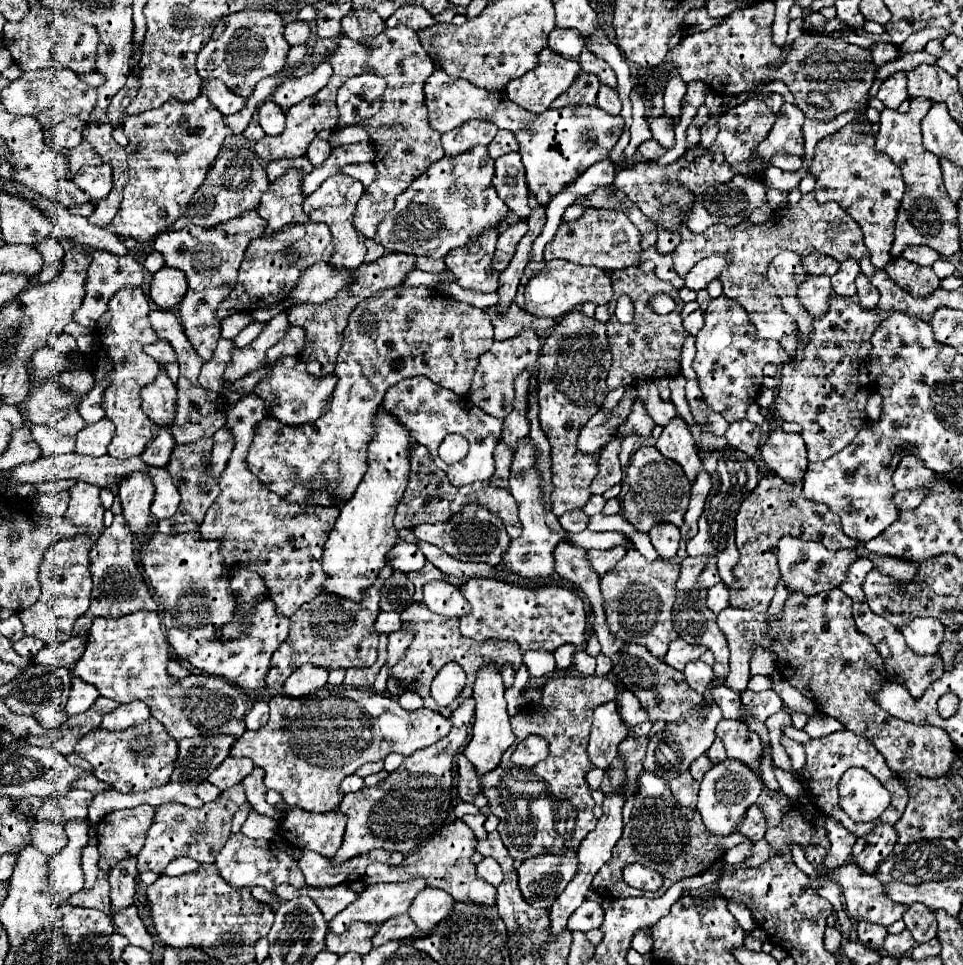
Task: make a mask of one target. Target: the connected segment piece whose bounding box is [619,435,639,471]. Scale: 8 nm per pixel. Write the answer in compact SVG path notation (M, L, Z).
M630 436L623 441L623 445L621 445L621 453L619 453L619 459L621 459L621 469L625 471L625 467L627 467L627 463L629 463L629 457L633 455L633 451L635 451L635 443L639 439L638 436Z

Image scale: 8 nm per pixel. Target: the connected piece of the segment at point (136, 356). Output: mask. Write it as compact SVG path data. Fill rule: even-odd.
M121 289L111 299L109 311L97 323L99 347L105 349L109 357L113 357L113 371L109 373L113 381L105 389L103 409L107 413L107 419L111 419L117 427L117 433L109 445L109 455L117 459L141 455L143 449L153 439L153 433L151 433L153 423L143 413L141 395L139 395L143 385L149 385L151 381L155 381L159 373L159 365L143 351L145 343L153 343L157 339L149 323L149 311L151 311L151 305L141 289Z

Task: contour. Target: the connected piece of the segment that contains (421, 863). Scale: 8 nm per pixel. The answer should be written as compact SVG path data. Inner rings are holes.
M455 821L451 825L445 825L433 839L427 841L427 845L419 847L415 853L407 855L401 865L385 865L385 863L371 863L365 871L363 883L365 885L379 885L379 883L399 883L399 881L411 881L411 879L425 879L429 887L437 887L447 891L455 901L473 901L483 905L495 905L497 889L477 877L475 865L471 863L471 855L475 853L475 835L473 831L463 823Z

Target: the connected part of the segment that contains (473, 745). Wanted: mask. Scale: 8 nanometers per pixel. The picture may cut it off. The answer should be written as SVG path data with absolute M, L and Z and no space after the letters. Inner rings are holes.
M485 665L479 671L475 687L473 687L473 699L477 703L475 719L473 719L473 737L471 737L469 745L463 751L465 757L471 761L471 765L475 767L479 777L483 777L491 769L495 769L495 765L499 765L501 755L505 753L505 749L509 749L513 745L513 741L515 741L515 735L513 735L511 725L509 725L507 701L505 701L503 693L505 693L505 687L503 687L501 673L497 671L495 665Z

